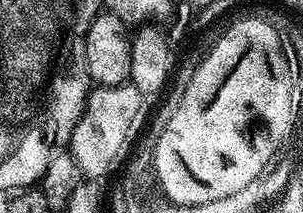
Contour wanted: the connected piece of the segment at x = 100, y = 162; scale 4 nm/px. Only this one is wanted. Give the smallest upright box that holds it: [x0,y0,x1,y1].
[67,84,143,180]

